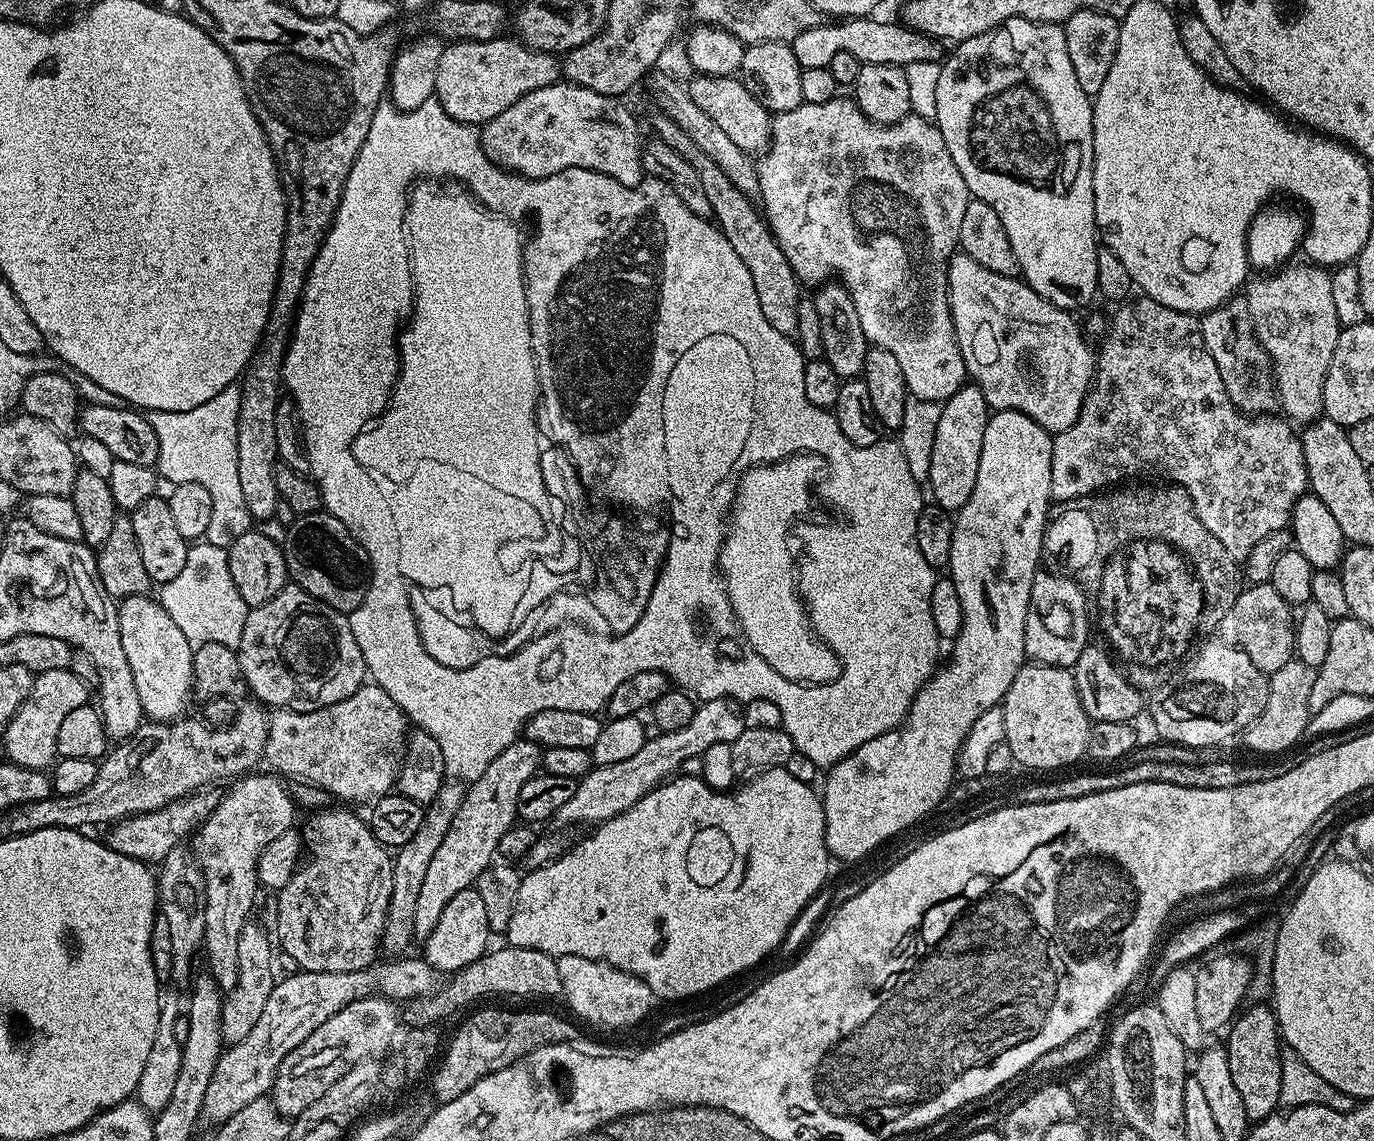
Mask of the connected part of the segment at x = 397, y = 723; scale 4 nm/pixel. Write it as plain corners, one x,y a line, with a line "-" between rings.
365,682
350,698
342,698
334,706
322,706
322,710
273,711
264,760
273,773
292,782
323,788
329,797
337,796
337,801
375,802
397,787
409,735
410,721
398,702
376,683

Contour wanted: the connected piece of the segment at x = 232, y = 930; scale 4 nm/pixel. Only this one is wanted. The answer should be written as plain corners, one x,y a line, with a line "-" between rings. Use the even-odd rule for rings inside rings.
256,775
237,779
231,785
232,792
225,791
221,795
218,806
199,825
194,836
196,863
204,875
206,930
202,956
208,959
207,975
212,976
224,994
232,992
238,982
238,938
242,938
242,930
250,922
248,915
256,904
256,867
262,850
266,850
278,834
293,827
292,819
298,811
293,793
284,789
285,781
279,775

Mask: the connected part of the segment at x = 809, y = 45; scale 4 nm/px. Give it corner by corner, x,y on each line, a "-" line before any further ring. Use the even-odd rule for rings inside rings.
853,17
839,22
822,22
798,34
791,46
801,69
826,68
838,52
853,54
861,63
898,65
903,68
914,62
939,63
945,57
946,50
941,41
915,32
901,23
894,24
876,19

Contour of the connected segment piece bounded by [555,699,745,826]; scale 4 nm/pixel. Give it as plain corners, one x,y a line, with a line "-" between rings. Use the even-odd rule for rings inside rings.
727,699
705,700
697,707
694,718
682,726
682,730
660,732
653,740
652,737
645,739
638,754
625,758
623,762
614,762
614,766
593,767
592,771
580,777
574,798
570,798
570,802
566,802
566,806
556,812
555,819
564,824
603,824
630,810
630,806
634,806
634,802
638,802
650,790
675,777
682,764
690,758
703,757
704,752
710,751
715,744
731,746
745,728
743,715
731,707
735,708

